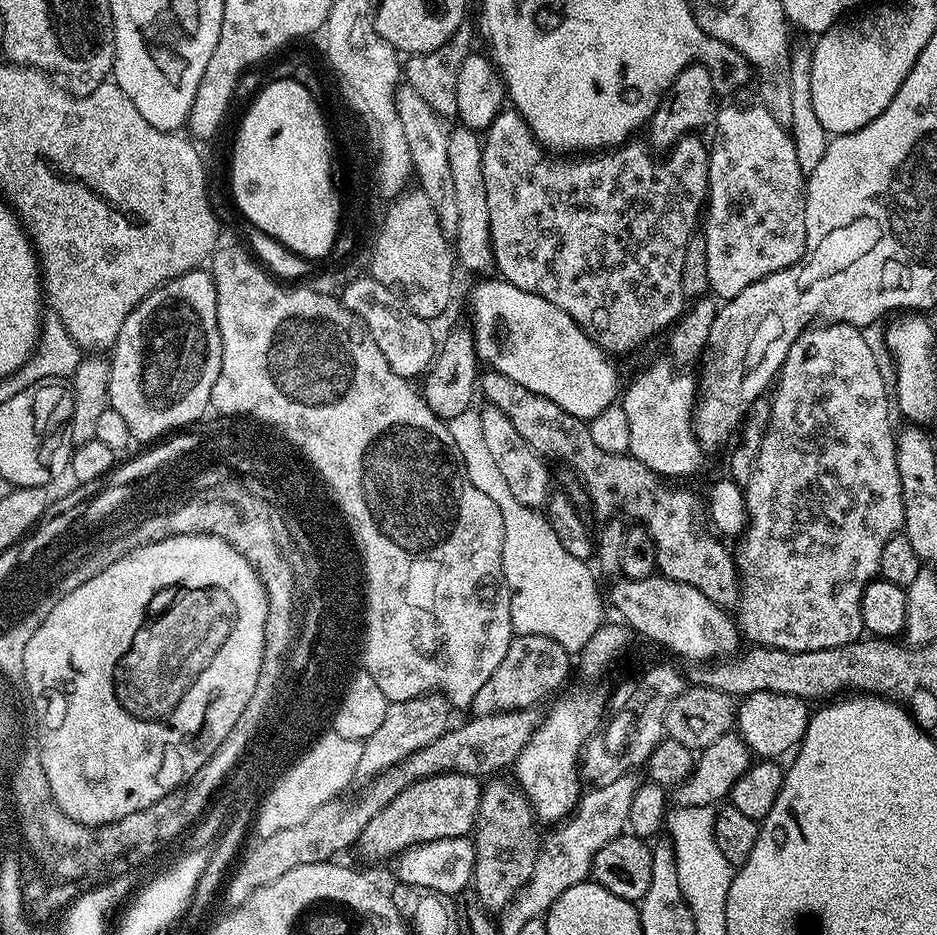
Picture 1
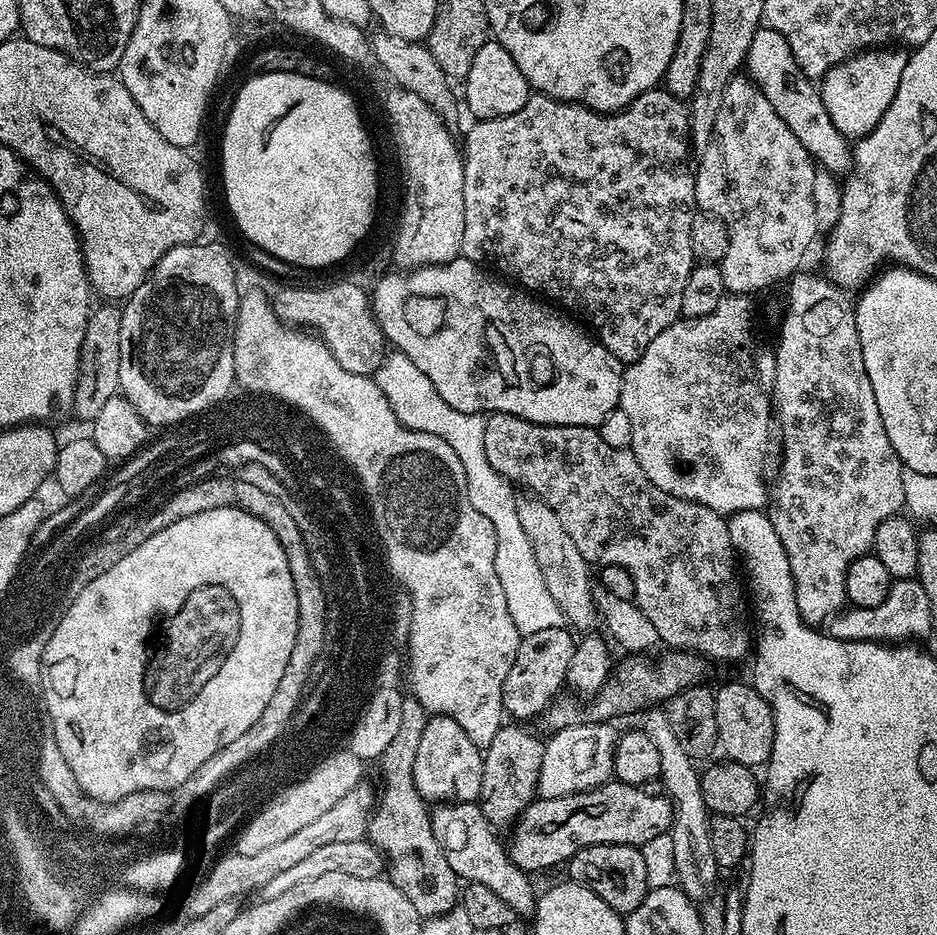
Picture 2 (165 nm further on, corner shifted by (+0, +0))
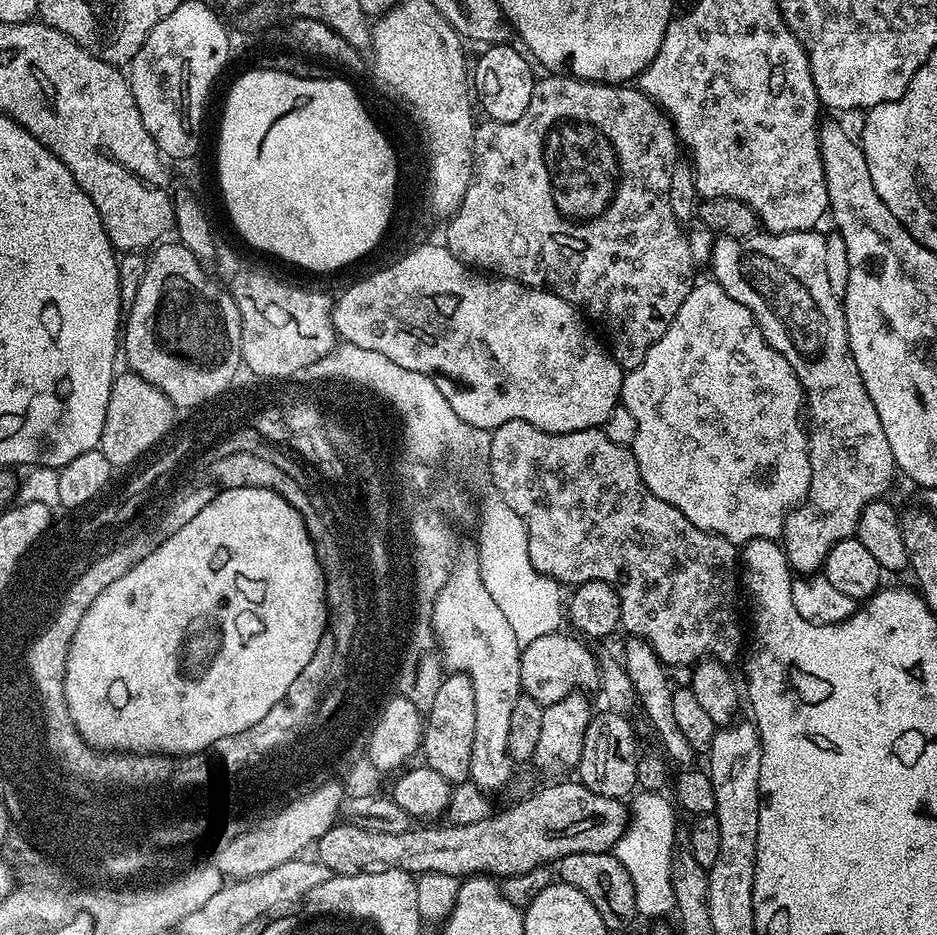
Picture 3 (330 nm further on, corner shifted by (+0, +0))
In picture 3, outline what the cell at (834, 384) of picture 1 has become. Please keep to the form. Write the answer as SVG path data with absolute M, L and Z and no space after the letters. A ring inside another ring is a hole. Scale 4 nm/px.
M757 230L753 236L741 235L736 239L736 246L738 246L738 270L740 270L744 280L723 280L721 283L721 286L726 290L726 294L730 294L730 298L734 298L734 302L742 302L742 306L746 306L752 311L752 316L755 318L757 326L762 330L766 342L771 348L778 350L778 354L782 354L782 358L786 358L786 362L790 362L798 382L804 387L806 393L806 431L808 434L808 457L810 458L810 470L812 471L810 486L807 496L795 505L792 511L788 513L788 517L785 518L782 537L782 547L784 553L788 556L788 566L796 574L812 574L823 569L824 560L830 554L832 547L838 542L855 537L856 527L860 521L860 511L870 502L881 499L885 495L884 491L891 486L892 479L898 476L894 454L890 450L890 442L886 442L886 433L882 430L882 418L878 418L878 410L874 410L874 402L870 402L870 394L866 394L866 386L862 382L858 362L854 362L854 354L848 345L848 327L846 326L841 297L834 294L826 278L826 242L824 237L825 233L820 232L820 230L810 232L766 232Z

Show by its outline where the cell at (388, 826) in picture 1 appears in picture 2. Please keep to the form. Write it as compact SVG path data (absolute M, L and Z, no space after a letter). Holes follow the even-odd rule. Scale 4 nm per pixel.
M435 715L425 719L418 754L414 754L414 786L428 802L467 804L475 801L482 790L482 750L472 741L470 734L454 722L454 718Z

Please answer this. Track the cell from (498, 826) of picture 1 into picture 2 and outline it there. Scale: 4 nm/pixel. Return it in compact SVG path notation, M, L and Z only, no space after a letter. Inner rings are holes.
M508 722L497 730L487 748L483 749L482 790L478 803L482 814L486 814L486 818L497 829L515 825L520 814L537 799L544 746L545 741L539 740L528 726L520 722Z

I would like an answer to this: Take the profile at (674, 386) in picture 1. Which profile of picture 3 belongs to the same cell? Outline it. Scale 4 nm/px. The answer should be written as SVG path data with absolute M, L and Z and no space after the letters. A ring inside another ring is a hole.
M697 283L688 291L686 302L682 302L666 334L662 334L662 338L658 338L658 342L654 342L654 346L646 350L646 358L642 358L642 366L631 369L625 375L620 399L623 407L628 408L630 414L634 414L634 422L638 422L636 440L630 447L636 456L638 470L649 492L658 494L662 502L670 502L670 506L682 510L682 514L686 514L686 518L690 518L694 526L712 533L713 536L725 536L737 546L743 546L748 541L758 538L779 541L783 537L785 518L788 517L793 507L807 496L810 486L812 471L808 457L808 434L802 423L802 409L806 404L806 393L804 387L798 382L790 362L786 362L786 358L782 358L782 354L778 354L778 350L774 350L766 342L762 330L752 316L752 311L742 306L742 302L734 302L734 298L726 294L721 284Z

